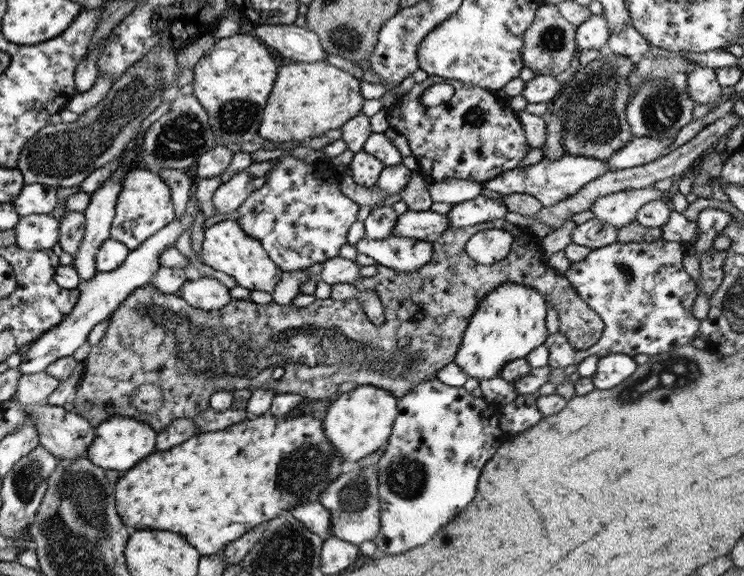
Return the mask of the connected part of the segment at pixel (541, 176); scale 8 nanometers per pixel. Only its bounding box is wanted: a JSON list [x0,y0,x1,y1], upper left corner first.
[481,154,608,207]

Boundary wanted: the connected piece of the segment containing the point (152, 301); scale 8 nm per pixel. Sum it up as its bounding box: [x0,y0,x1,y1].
[72,219,604,431]

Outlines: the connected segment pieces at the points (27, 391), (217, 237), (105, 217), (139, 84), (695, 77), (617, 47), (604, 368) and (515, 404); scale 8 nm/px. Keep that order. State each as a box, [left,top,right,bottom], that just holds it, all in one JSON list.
[[14,371,60,406],[200,219,283,293],[73,162,130,280],[18,48,176,188],[687,67,722,105],[606,24,650,63],[591,354,638,390],[499,395,545,437]]

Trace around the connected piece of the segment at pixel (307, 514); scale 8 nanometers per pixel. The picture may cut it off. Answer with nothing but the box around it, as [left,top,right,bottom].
[291,503,332,542]

